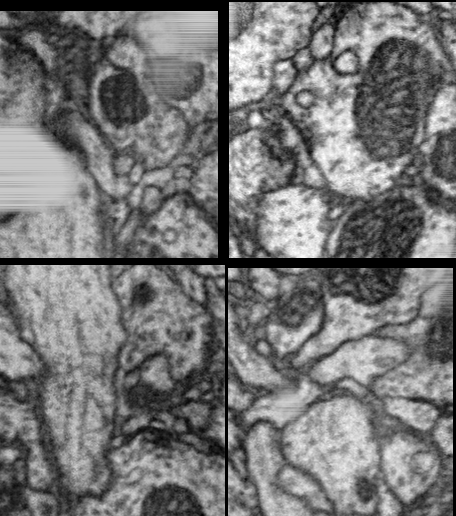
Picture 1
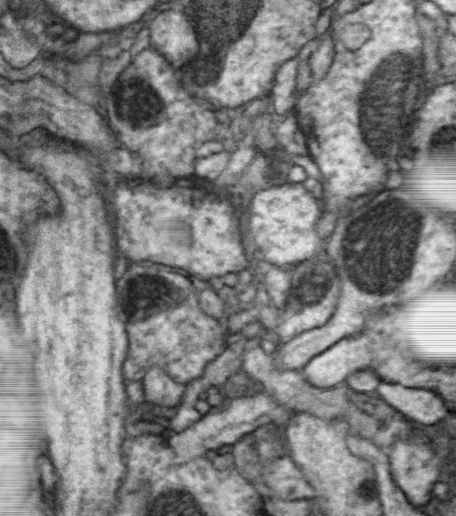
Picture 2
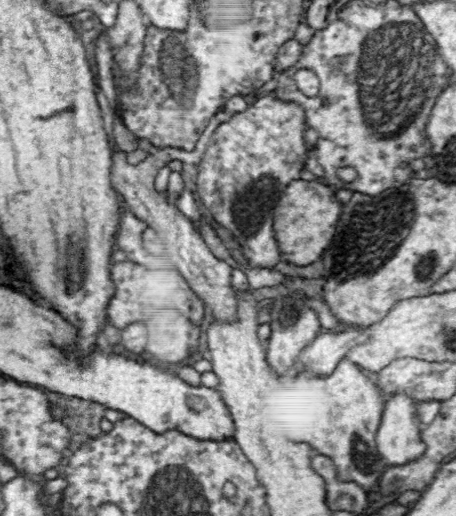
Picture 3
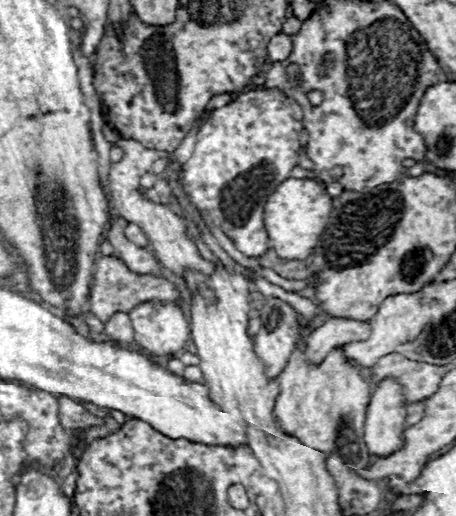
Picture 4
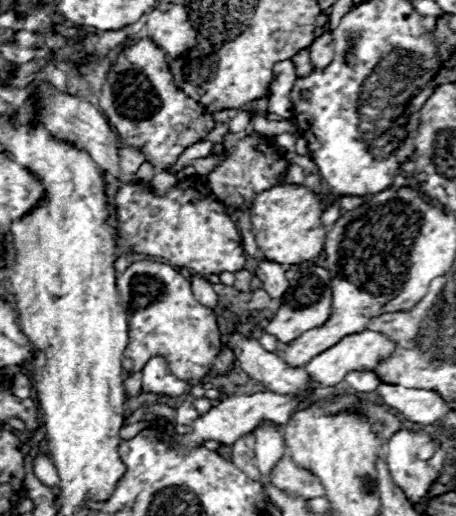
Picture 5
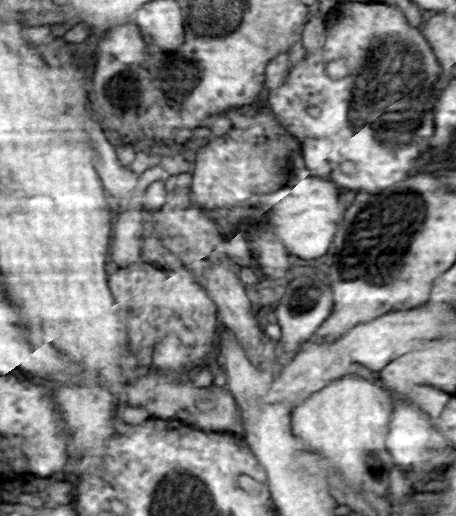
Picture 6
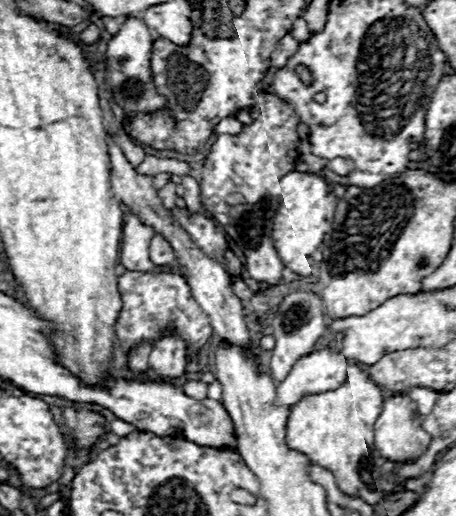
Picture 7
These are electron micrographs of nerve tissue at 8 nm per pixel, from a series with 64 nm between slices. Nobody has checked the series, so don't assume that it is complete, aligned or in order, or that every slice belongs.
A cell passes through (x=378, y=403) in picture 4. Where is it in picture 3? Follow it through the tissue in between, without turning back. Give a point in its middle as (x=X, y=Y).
(x=398, y=439)

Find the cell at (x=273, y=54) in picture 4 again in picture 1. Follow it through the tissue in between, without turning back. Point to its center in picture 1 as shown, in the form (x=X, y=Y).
(x=285, y=71)

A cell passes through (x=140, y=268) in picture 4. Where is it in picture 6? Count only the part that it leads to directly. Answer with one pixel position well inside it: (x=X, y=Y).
(x=127, y=245)

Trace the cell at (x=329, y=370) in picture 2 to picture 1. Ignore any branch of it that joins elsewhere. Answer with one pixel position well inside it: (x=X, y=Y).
(x=365, y=361)

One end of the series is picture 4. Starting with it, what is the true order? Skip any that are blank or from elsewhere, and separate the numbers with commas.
4, 3, 7, 6, 1, 5, 2

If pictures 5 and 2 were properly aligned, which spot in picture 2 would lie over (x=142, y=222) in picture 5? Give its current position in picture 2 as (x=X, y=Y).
(x=142, y=222)

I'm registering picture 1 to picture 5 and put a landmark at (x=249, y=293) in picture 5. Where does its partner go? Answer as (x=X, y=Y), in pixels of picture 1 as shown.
(x=246, y=303)

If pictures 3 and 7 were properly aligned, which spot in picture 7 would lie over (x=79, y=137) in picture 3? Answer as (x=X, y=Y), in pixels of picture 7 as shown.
(x=82, y=146)

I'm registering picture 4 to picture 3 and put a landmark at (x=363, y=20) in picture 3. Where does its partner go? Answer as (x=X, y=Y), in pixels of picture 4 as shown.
(x=351, y=18)

